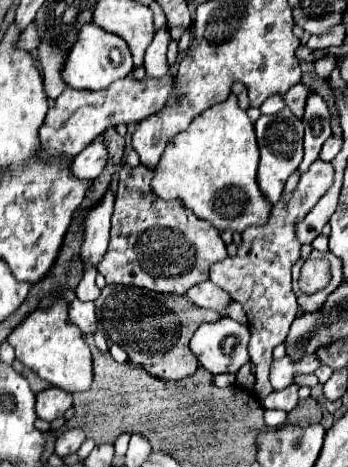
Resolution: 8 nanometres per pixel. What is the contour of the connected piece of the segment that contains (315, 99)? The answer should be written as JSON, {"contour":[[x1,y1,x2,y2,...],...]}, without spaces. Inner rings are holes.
{"contour":[[313,91,309,93,301,121,305,125,305,157,299,165,299,171,305,173,309,169,309,165,315,159,319,159,319,149,323,147,325,139,331,137,329,109,327,109,327,103,323,101,321,95,317,95]]}

